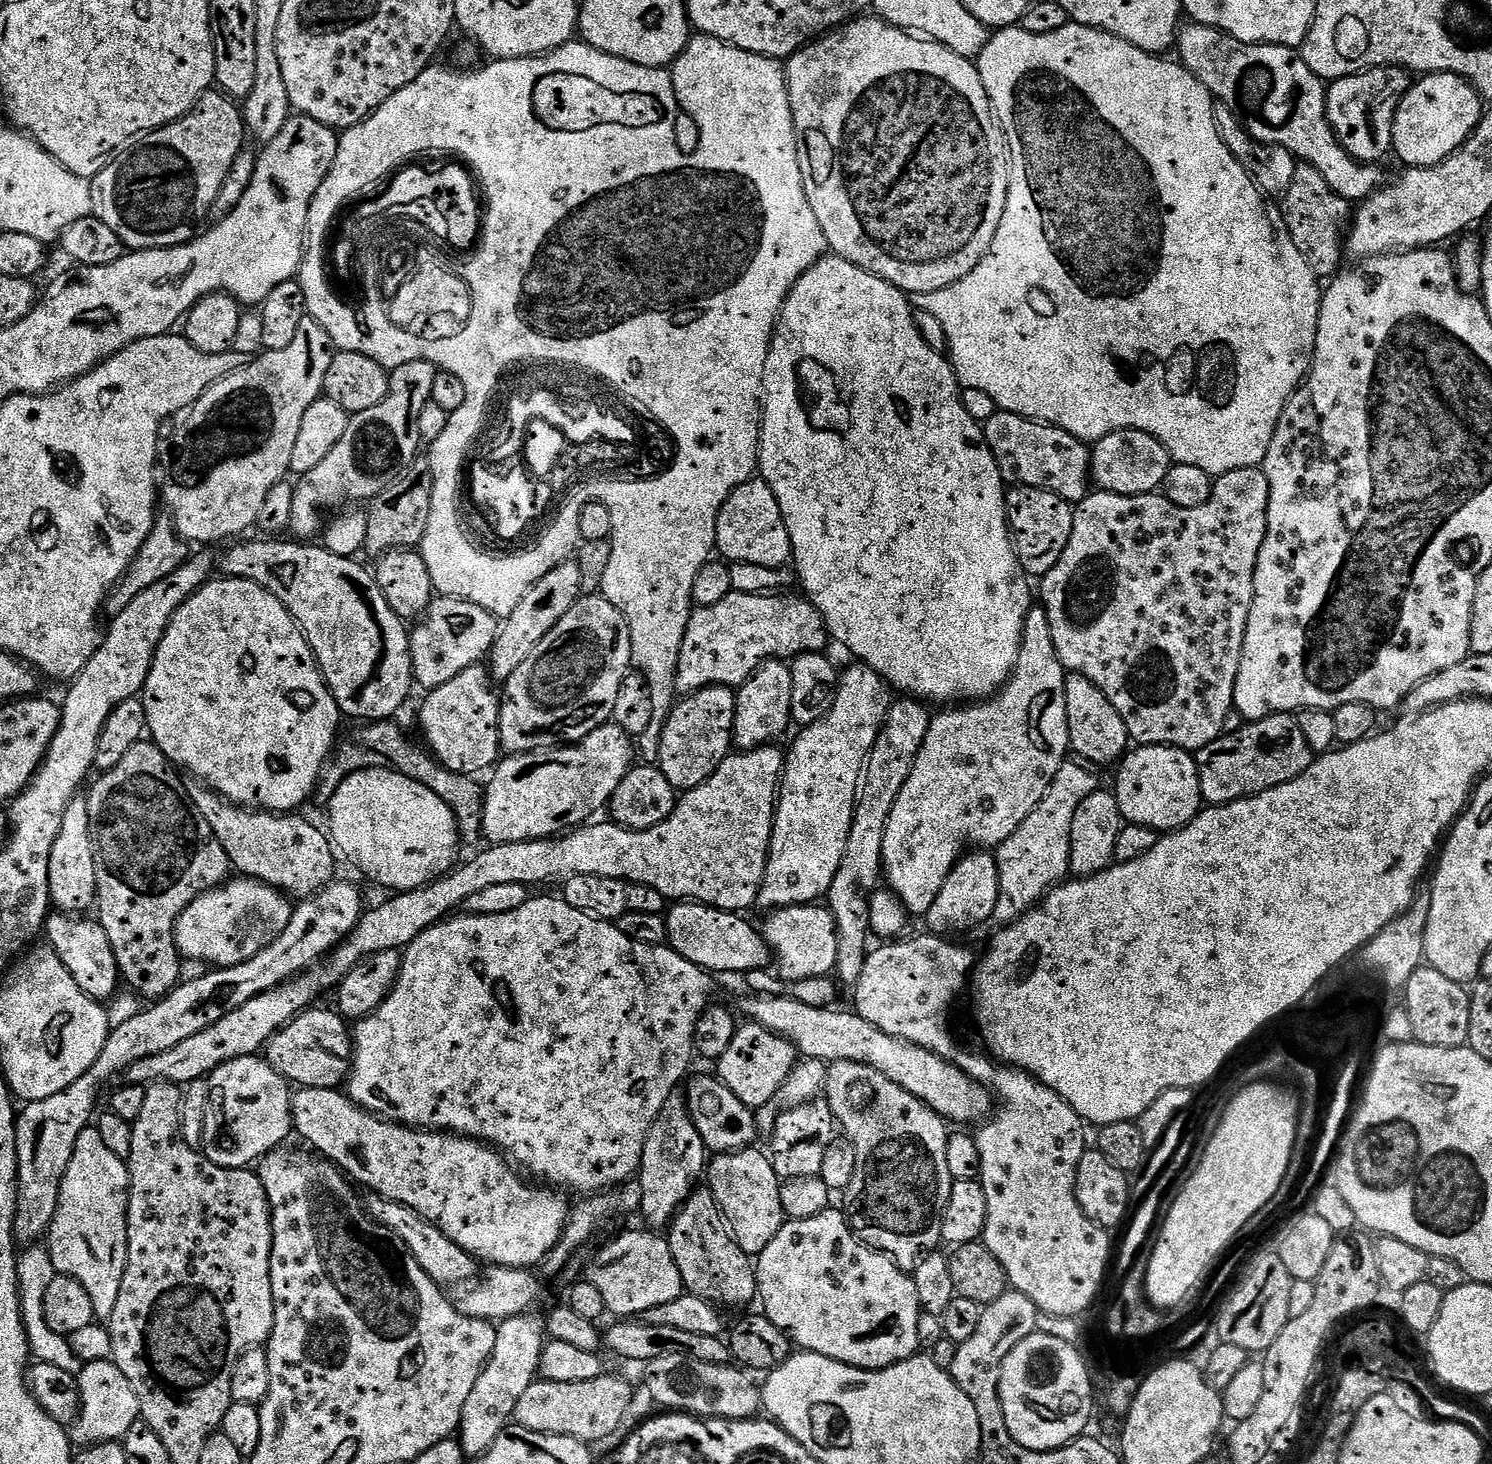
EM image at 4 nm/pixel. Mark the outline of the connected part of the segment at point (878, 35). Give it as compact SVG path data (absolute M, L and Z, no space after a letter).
M853 18L787 57L788 97L792 107L792 121L796 127L796 153L800 159L802 186L806 190L810 210L814 210L814 218L818 218L818 226L822 226L825 245L835 255L881 276L906 294L933 292L958 282L971 272L977 260L984 255L1000 224L1008 197L1010 175L1006 136L993 113L986 86L982 86L980 71L969 57L954 54L954 50L937 40L921 38L911 31L889 24L883 18L864 19Z

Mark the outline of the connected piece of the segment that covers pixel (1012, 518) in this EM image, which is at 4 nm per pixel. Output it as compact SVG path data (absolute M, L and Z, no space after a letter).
M1019 486L1007 489L1006 503L1008 505L1008 531L1012 534L1012 546L1016 549L1016 559L1020 561L1021 569L1029 577L1043 577L1044 573L1050 571L1058 562L1058 558L1070 538L1073 505L1053 492L1047 492L1041 488L1022 488Z

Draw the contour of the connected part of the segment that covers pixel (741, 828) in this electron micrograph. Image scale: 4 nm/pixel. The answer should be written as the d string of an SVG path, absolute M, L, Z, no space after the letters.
M765 746L763 748L754 748L751 750L740 750L735 754L729 754L727 758L718 766L716 773L711 776L706 782L702 782L697 788L689 788L679 797L676 809L670 813L669 816L662 822L658 822L658 826L647 828L641 832L636 832L633 828L624 828L621 824L615 822L607 822L608 824L592 824L596 822L588 822L583 826L573 827L571 830L565 831L563 834L557 835L555 838L545 838L542 840L523 840L522 842L506 842L505 844L494 844L485 847L485 852L480 852L477 856L472 856L468 861L457 863L451 872L446 872L442 876L431 880L429 884L423 884L421 888L415 888L409 892L402 892L393 895L393 900L388 900L385 904L380 904L377 908L370 907L363 913L360 920L357 922L352 932L345 937L343 941L337 944L327 955L323 957L315 966L309 967L307 970L287 979L283 984L276 988L266 990L262 994L258 994L254 998L250 998L250 1002L246 1002L242 1006L238 1006L238 1010L230 1010L230 1014L226 1014L226 1018L218 1018L218 1022L214 1022L214 1026L210 1026L206 1030L202 1030L198 1034L194 1034L194 1038L186 1038L186 1042L178 1042L178 1046L170 1046L170 1050L166 1050L162 1054L154 1054L150 1058L142 1058L138 1062L134 1062L130 1067L124 1069L122 1073L122 1080L124 1084L143 1084L145 1086L157 1082L165 1084L175 1084L177 1086L185 1086L184 1084L192 1084L195 1080L203 1081L215 1068L222 1066L226 1062L230 1062L234 1058L242 1058L243 1056L255 1056L265 1047L269 1037L273 1035L279 1028L283 1028L285 1024L293 1020L299 1012L304 1011L305 1008L315 1005L316 1000L323 994L327 988L335 989L346 975L359 960L363 960L365 956L369 956L374 952L381 952L382 950L390 950L395 948L403 950L408 947L408 943L416 938L418 934L425 932L431 924L438 924L445 919L450 913L453 913L460 905L463 905L464 900L470 894L476 894L478 890L486 890L486 886L499 886L505 882L518 882L519 884L526 884L535 886L535 884L544 884L547 880L552 880L555 876L559 878L567 878L570 876L577 876L578 874L590 874L591 876L605 876L606 878L618 878L619 880L629 880L635 884L645 884L654 890L658 890L664 896L665 901L668 902L695 902L698 904L708 904L712 908L721 908L723 912L738 912L743 913L744 908L748 908L751 904L757 903L760 894L760 883L764 877L764 867L768 861L768 847L770 846L770 838L772 837L772 818L776 815L776 798L778 795L778 785L780 783L780 773L784 771L784 757L783 751L779 752L776 746Z

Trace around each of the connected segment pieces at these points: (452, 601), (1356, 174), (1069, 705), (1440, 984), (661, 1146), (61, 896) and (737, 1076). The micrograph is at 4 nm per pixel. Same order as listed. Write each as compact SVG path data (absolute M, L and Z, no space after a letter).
M440 596L429 603L420 625L410 632L412 674L417 685L431 690L450 682L454 674L473 667L489 655L496 640L498 624L491 613L474 602L458 597Z
M1188 22L1179 29L1179 63L1204 84L1219 103L1228 107L1254 138L1290 150L1297 161L1316 168L1322 178L1349 202L1360 202L1380 188L1375 163L1354 159L1340 145L1324 111L1326 88L1291 47L1282 44L1244 44L1205 24Z
M1068 674L1064 677L1066 694L1066 718L1068 719L1068 743L1081 761L1092 764L1115 765L1129 751L1130 737L1122 714L1110 706L1110 698L1090 682L1090 678Z
M1421 966L1402 985L1402 1007L1410 1014L1412 1040L1418 1044L1458 1048L1468 1043L1468 1002L1470 992L1464 984L1438 974L1438 970Z
M673 1094L653 1120L640 1159L638 1179L642 1186L642 1200L638 1212L640 1216L644 1215L648 1223L645 1225L660 1230L660 1227L663 1229L671 1221L697 1187L696 1179L705 1175L704 1156L706 1149L694 1122L688 1116L685 1097Z
M72 797L62 815L61 830L54 839L53 849L50 850L48 898L59 911L69 914L87 913L87 908L97 903L94 846L90 838L90 816L85 797Z
M755 1022L741 1023L734 1034L734 1042L726 1046L726 1054L722 1054L718 1061L718 1078L742 1102L750 1109L758 1109L767 1104L773 1103L777 1099L776 1095L782 1092L786 1078L791 1074L793 1065L796 1064L798 1053L792 1043L777 1032L771 1032L768 1028L763 1028L761 1024Z

